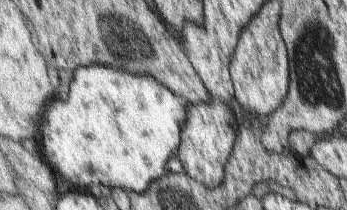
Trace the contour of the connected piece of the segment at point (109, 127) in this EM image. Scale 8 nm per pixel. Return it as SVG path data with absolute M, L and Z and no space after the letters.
M105 64L77 68L72 75L68 98L55 100L43 120L41 155L63 179L77 188L98 184L104 191L123 188L127 192L147 192L155 180L166 174L167 162L180 153L183 126L187 124L188 103L155 76L133 74Z

